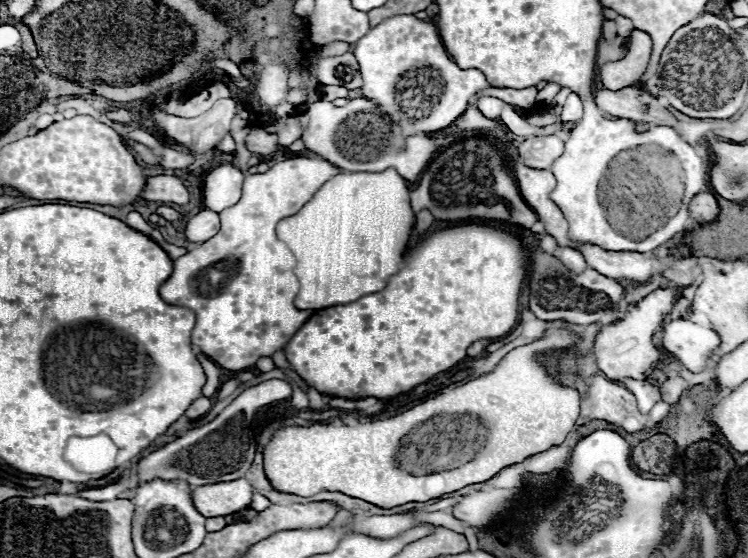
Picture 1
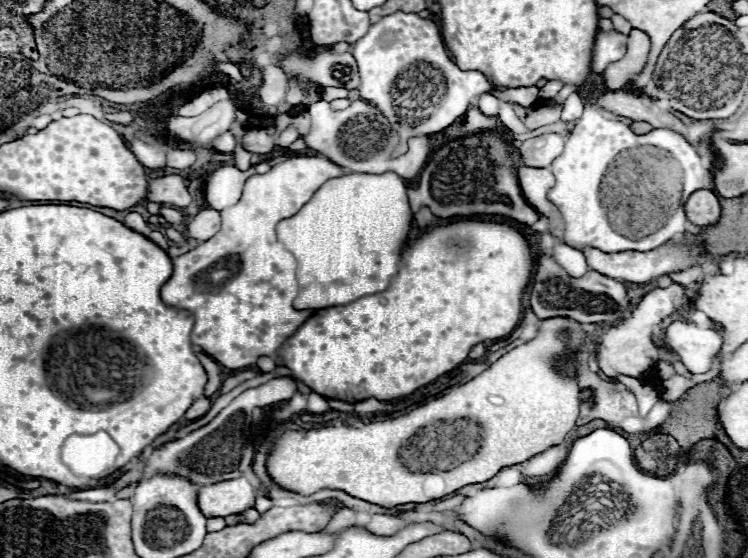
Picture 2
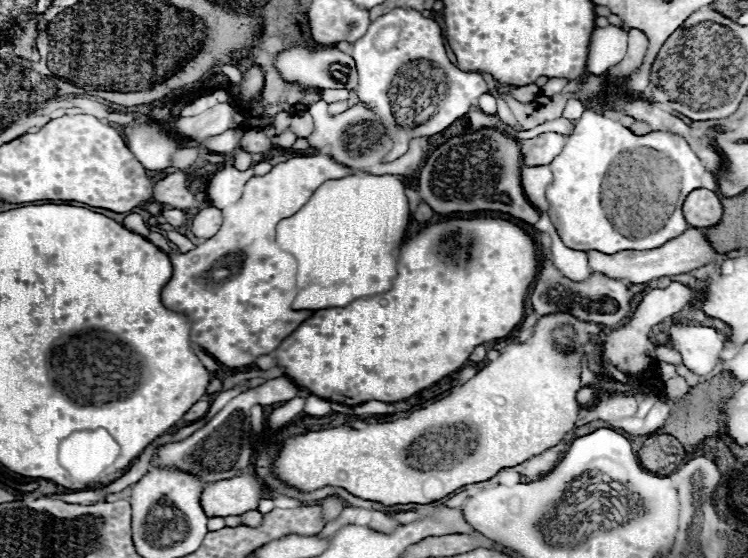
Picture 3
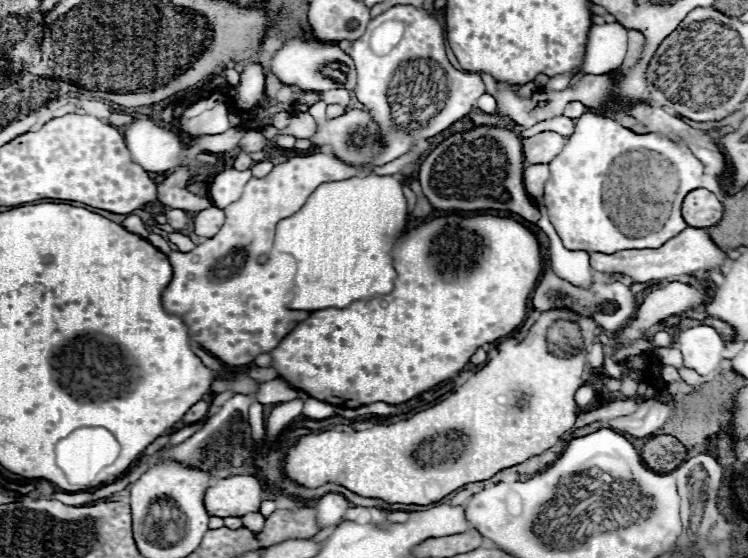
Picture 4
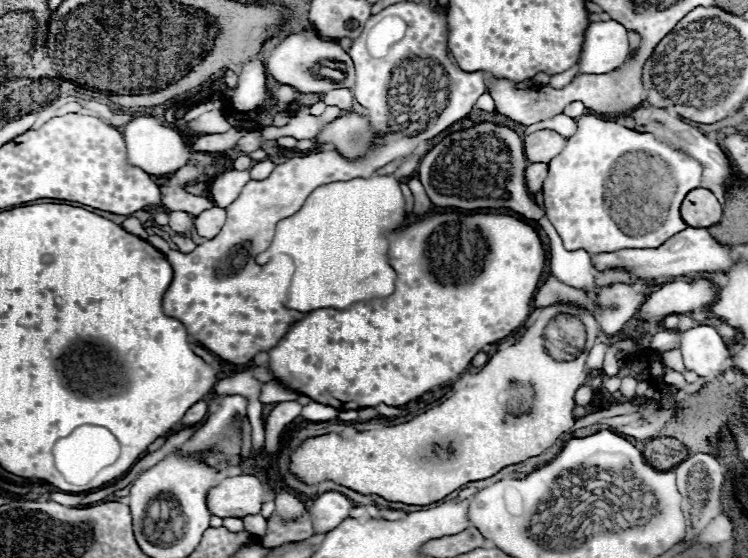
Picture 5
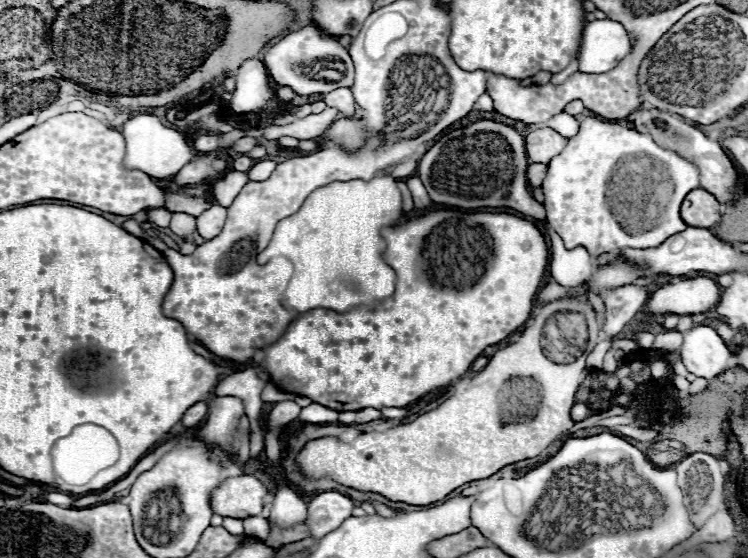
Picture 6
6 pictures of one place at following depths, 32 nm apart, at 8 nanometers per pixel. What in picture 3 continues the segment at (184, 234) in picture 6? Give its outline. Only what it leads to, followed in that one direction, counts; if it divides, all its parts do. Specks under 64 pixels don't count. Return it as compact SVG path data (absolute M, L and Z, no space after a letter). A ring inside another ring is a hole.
M164 208L160 214L162 214L162 216L166 218L166 222L172 224L174 228L186 224L186 214L184 214L182 210L176 210L176 208Z

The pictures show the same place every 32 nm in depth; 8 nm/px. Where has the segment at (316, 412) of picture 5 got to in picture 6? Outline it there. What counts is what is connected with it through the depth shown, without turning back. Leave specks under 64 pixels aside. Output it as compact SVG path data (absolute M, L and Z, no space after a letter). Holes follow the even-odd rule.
M312 402L310 406L302 408L300 420L308 422L308 424L334 424L334 422L338 422L338 412L332 408L326 408L322 404Z

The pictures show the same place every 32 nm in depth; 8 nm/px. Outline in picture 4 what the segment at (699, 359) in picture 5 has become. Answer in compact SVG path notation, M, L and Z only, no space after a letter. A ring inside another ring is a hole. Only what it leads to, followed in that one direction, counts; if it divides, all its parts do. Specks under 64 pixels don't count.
M712 326L670 328L676 342L674 346L684 356L684 366L700 376L714 374L724 362L724 338Z

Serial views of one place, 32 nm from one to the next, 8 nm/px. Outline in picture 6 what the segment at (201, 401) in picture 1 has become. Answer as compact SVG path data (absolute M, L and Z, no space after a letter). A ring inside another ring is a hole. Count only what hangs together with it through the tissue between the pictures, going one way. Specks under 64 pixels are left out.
M198 402L192 408L188 408L188 412L182 418L182 424L186 428L192 428L192 426L196 426L206 416L206 412L208 412L208 404L206 402Z

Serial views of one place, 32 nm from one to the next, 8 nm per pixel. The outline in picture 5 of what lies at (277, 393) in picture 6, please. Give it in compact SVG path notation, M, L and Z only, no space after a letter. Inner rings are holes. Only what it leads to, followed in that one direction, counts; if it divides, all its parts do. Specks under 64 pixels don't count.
M270 380L270 382L266 382L262 386L260 402L264 402L264 404L276 404L276 402L288 402L288 400L294 400L294 390L286 388L282 382Z

